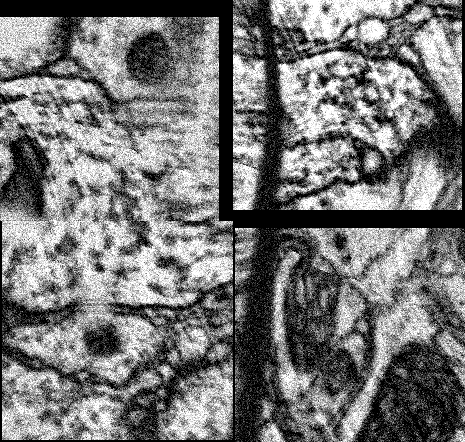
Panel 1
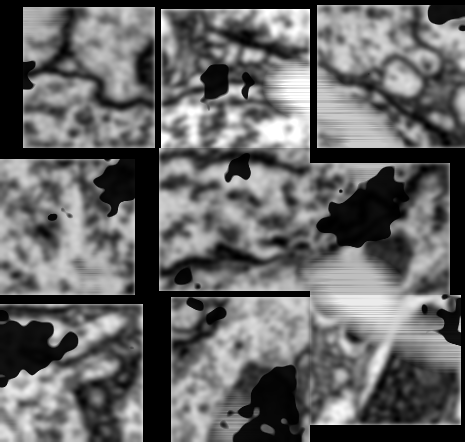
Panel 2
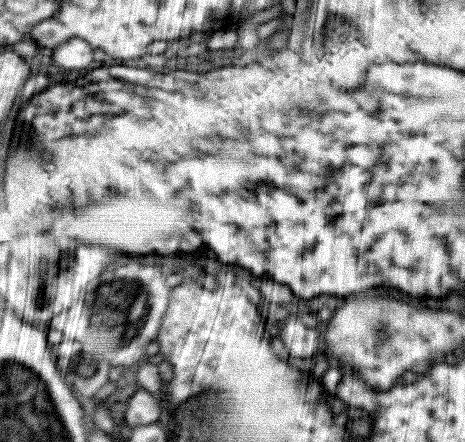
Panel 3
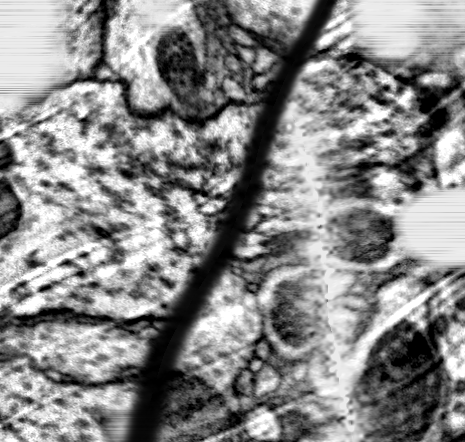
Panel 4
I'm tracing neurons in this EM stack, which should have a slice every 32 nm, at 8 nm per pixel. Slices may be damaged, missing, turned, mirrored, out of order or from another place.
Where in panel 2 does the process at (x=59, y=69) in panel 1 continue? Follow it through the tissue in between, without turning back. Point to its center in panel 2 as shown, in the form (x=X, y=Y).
(x=68, y=66)

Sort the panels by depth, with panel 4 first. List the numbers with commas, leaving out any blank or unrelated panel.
4, 2, 3, 1

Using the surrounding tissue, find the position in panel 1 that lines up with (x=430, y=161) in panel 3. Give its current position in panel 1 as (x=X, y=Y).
(x=75, y=184)

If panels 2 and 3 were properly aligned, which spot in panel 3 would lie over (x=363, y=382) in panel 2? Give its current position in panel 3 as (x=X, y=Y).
(x=76, y=421)

